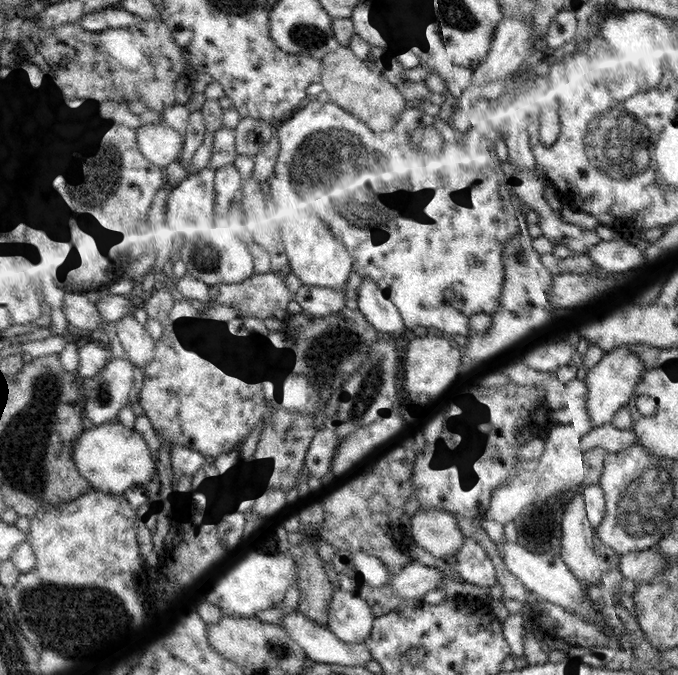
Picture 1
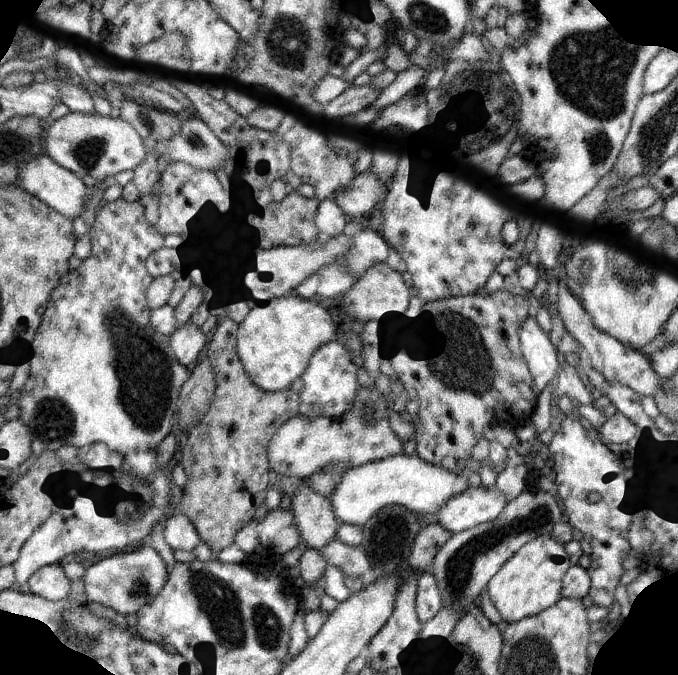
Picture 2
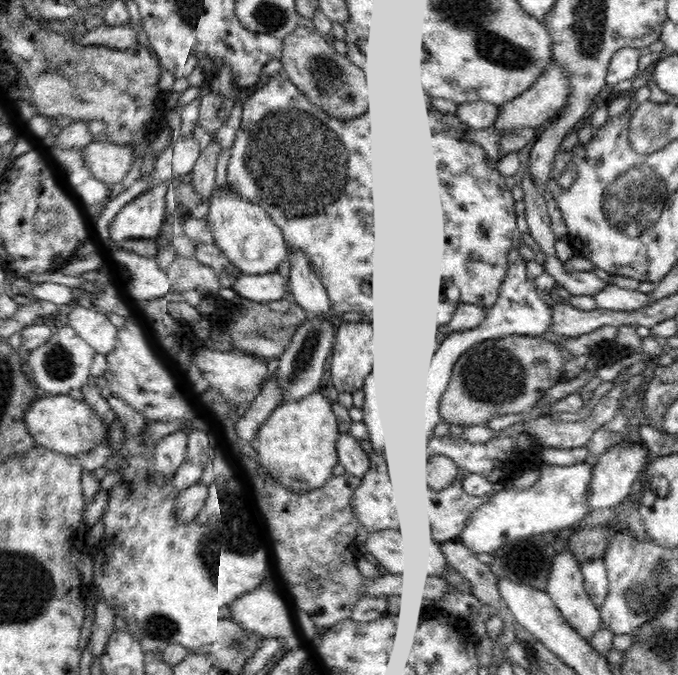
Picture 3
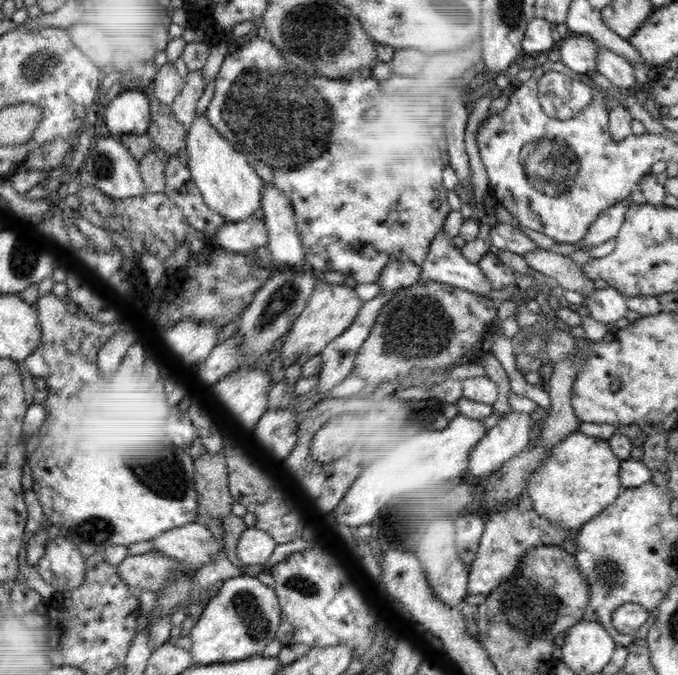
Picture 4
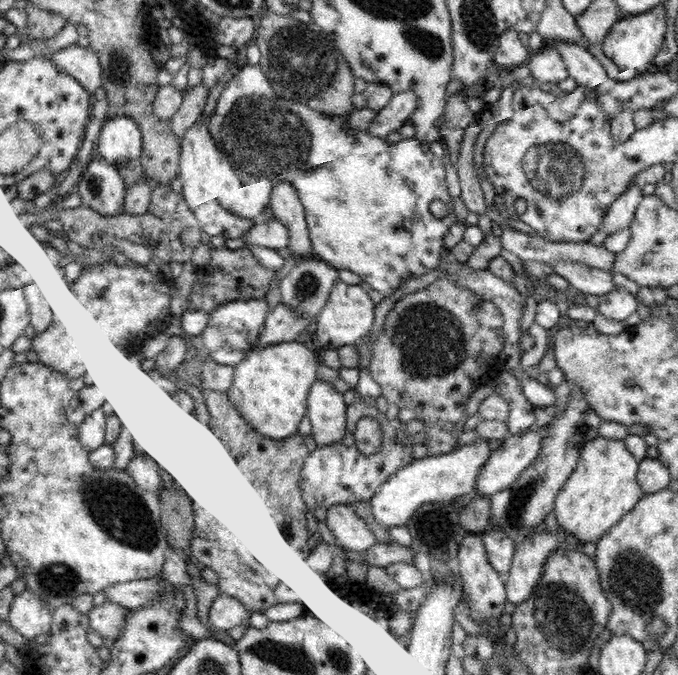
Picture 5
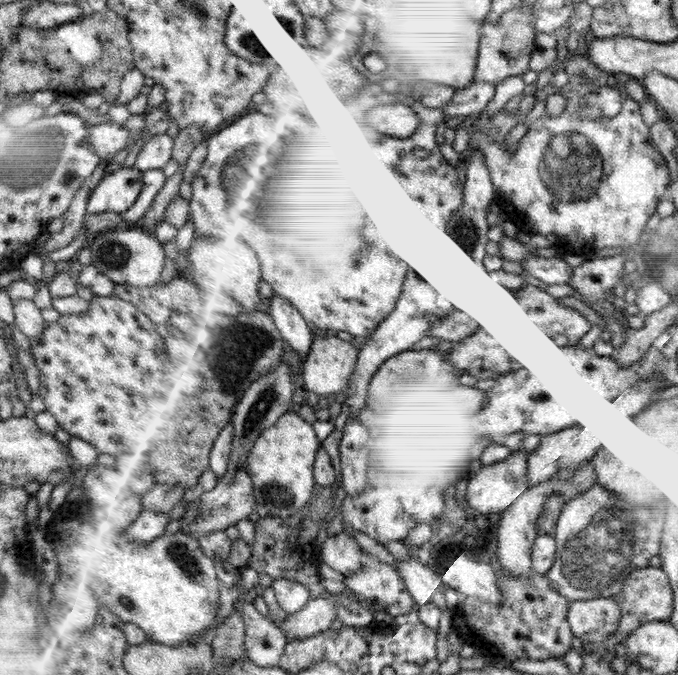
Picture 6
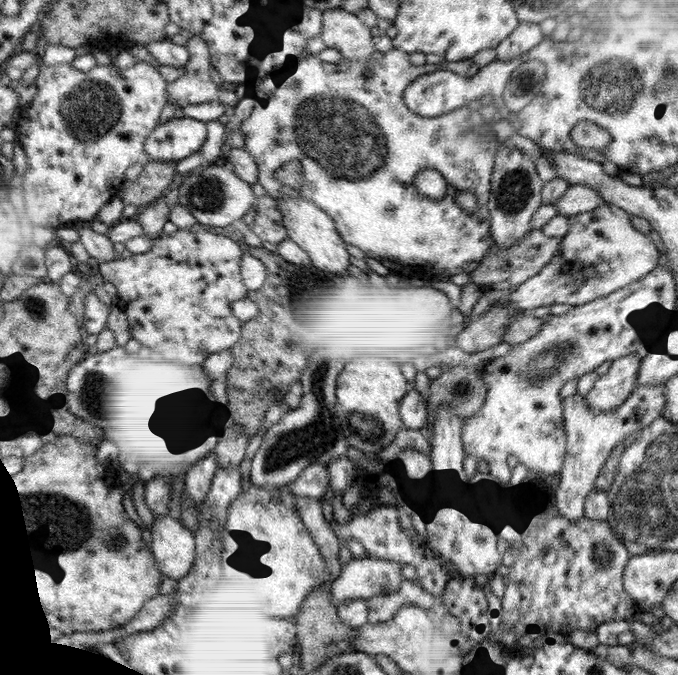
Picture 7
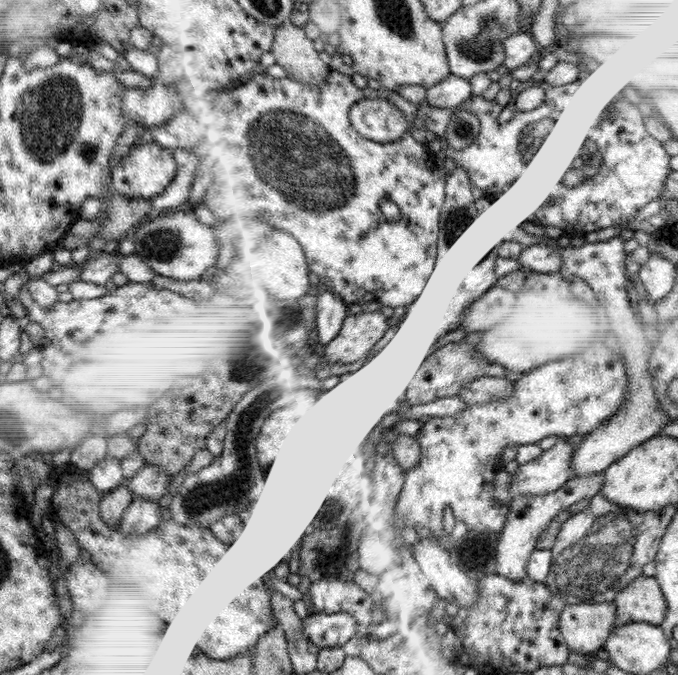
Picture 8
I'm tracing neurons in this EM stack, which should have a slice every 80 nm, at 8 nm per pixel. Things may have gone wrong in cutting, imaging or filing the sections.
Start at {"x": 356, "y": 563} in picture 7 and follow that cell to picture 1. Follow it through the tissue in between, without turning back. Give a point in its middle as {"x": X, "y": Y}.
{"x": 415, "y": 580}

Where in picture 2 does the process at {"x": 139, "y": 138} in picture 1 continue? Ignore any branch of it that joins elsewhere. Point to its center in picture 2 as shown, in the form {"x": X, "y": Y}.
{"x": 232, "y": 6}

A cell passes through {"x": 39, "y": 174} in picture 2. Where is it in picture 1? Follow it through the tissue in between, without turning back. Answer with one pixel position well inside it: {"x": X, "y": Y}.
{"x": 112, "y": 458}

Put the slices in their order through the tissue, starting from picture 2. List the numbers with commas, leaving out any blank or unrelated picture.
2, 5, 4, 3, 1, 6, 8, 7

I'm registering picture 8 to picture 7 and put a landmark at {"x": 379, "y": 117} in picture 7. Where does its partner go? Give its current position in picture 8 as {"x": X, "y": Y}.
{"x": 335, "y": 139}

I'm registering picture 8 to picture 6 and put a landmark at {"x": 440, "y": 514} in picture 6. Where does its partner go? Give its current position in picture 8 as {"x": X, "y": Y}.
{"x": 467, "y": 510}

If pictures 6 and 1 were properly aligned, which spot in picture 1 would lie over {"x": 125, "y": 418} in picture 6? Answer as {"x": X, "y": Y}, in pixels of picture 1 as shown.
{"x": 223, "y": 416}

